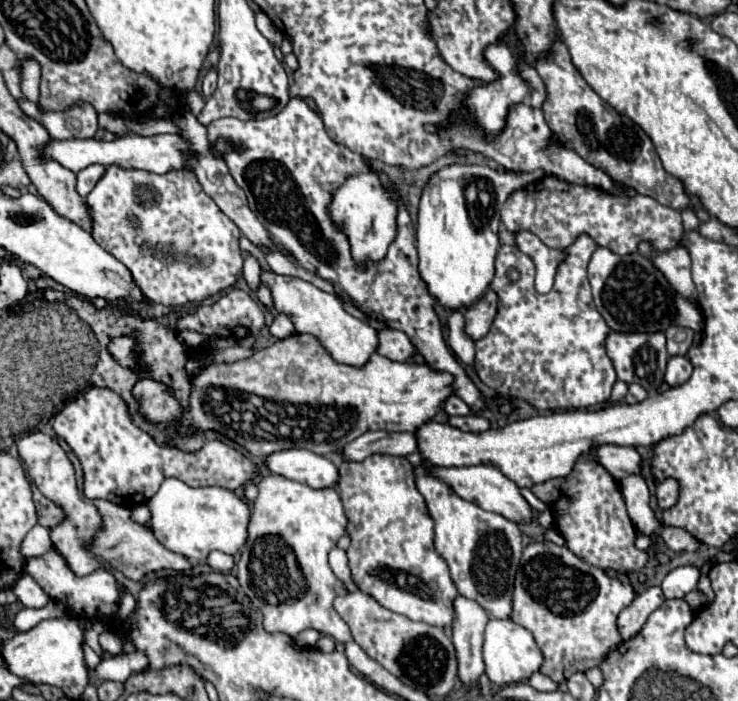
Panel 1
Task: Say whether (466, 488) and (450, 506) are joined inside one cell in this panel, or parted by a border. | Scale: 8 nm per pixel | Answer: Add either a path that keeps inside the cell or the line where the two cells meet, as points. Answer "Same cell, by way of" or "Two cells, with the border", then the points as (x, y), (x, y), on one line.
Two cells, with the border (428, 464), (427, 472), (432, 477), (443, 481), (443, 484), (448, 485), (454, 491), (455, 496), (471, 501), (486, 511), (499, 513), (510, 521)

